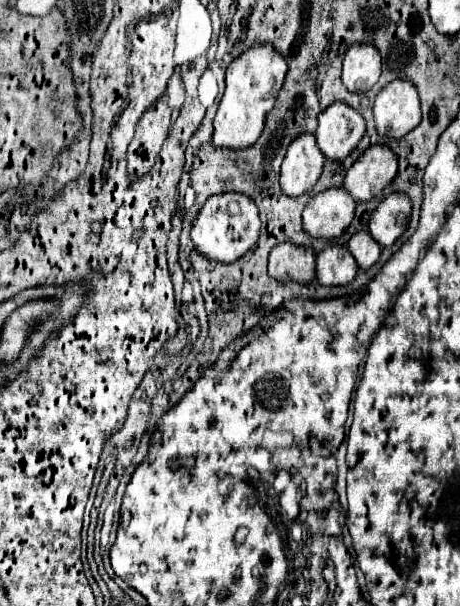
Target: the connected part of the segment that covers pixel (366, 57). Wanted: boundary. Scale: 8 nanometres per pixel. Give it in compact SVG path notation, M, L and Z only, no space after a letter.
M353 45L343 59L343 85L349 93L367 93L381 75L381 55L373 45Z

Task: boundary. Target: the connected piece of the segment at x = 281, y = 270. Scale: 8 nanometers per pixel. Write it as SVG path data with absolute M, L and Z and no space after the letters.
M289 243L275 245L269 255L269 275L281 283L295 281L299 285L311 285L315 281L315 253Z

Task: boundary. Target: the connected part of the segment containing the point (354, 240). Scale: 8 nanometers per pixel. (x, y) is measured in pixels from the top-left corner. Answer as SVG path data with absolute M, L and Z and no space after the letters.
M369 231L355 233L349 239L347 249L355 257L355 261L357 261L357 265L359 265L361 271L369 271L379 261L379 255L381 255L381 247L377 245L377 241L373 241L373 237L369 235Z

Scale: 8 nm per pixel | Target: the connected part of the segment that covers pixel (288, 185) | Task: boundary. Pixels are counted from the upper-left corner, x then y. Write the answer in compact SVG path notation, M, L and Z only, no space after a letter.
M307 133L297 137L289 145L281 165L281 191L291 199L307 195L321 177L323 163L325 157L319 153L315 137Z

